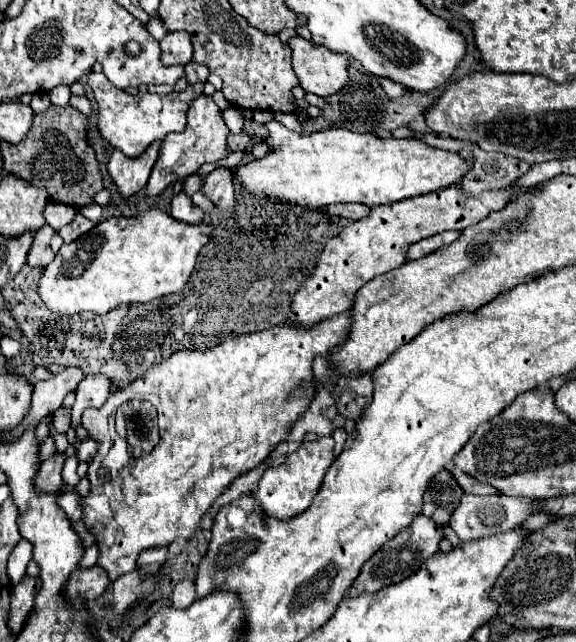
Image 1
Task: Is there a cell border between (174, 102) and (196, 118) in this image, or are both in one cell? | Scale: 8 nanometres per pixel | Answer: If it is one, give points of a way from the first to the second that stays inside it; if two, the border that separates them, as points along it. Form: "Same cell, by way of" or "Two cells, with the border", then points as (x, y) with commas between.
Two cells, with the border (162, 140), (168, 134), (180, 133), (181, 131), (185, 130), (187, 113), (190, 104), (196, 99), (196, 97)

